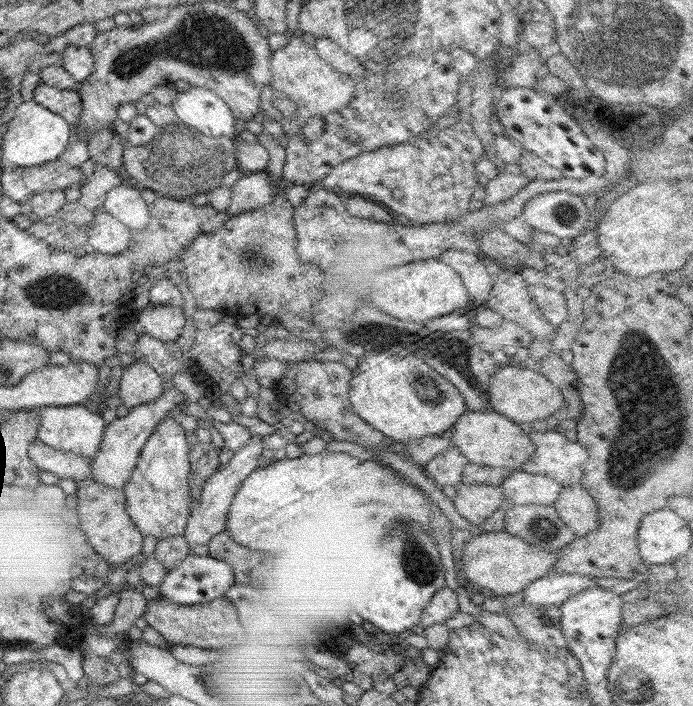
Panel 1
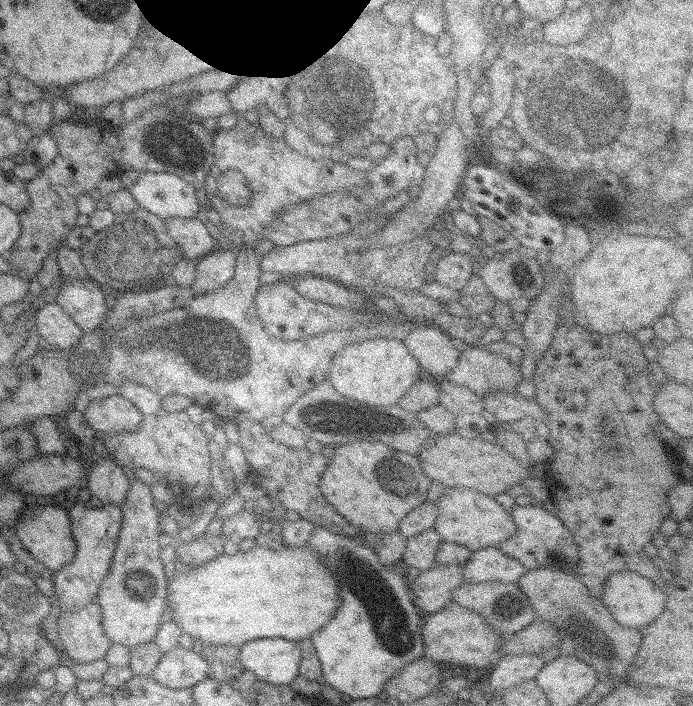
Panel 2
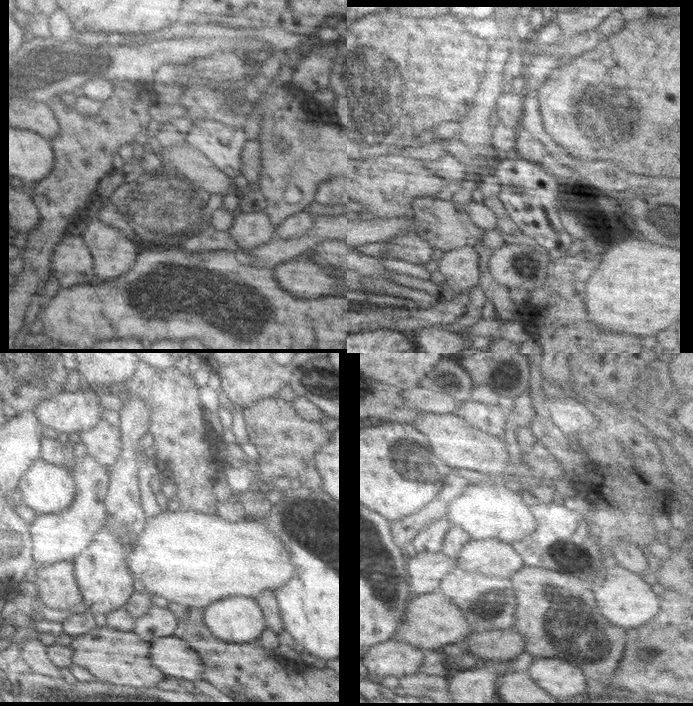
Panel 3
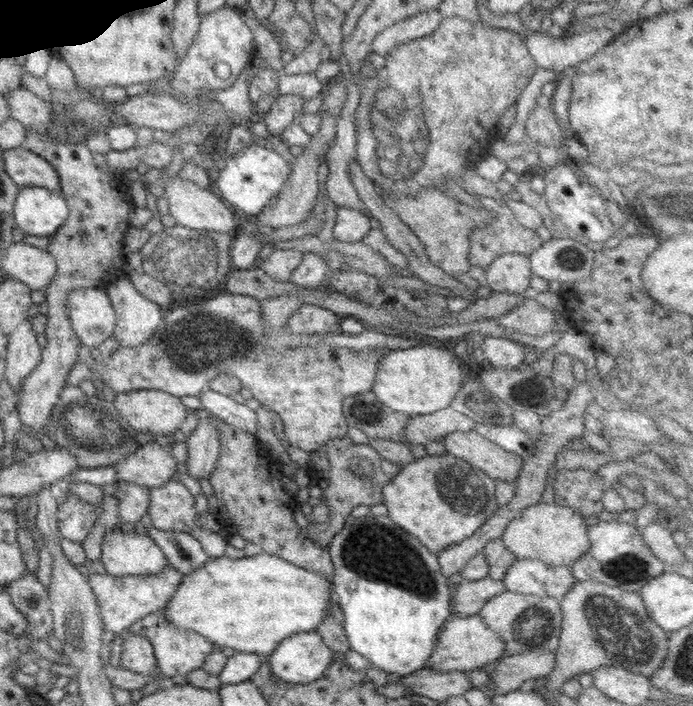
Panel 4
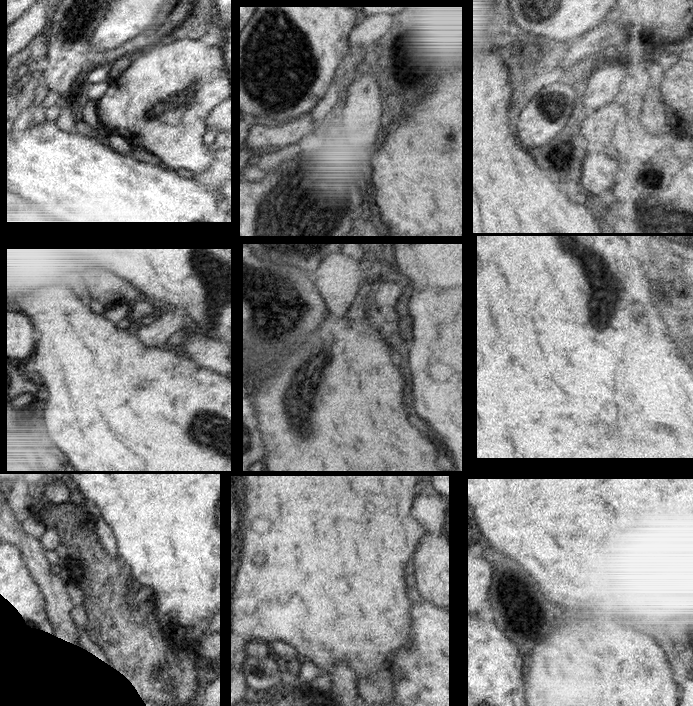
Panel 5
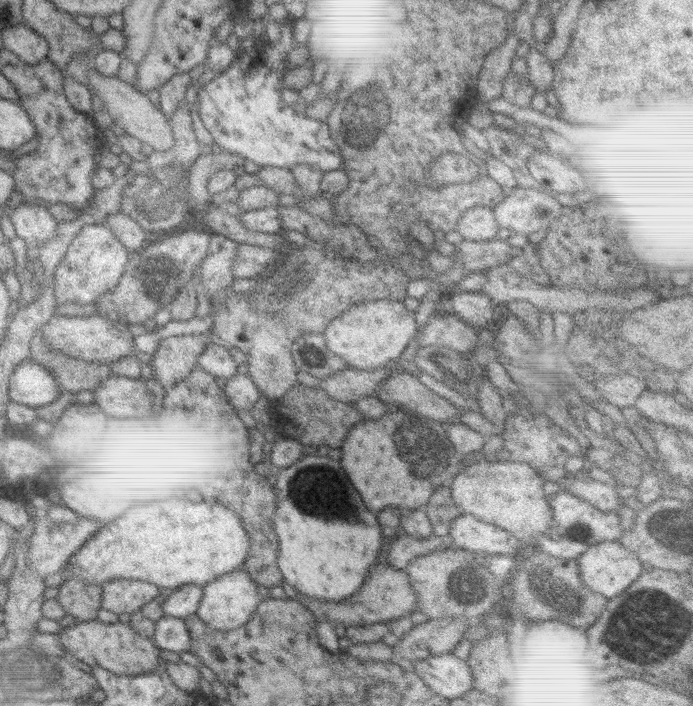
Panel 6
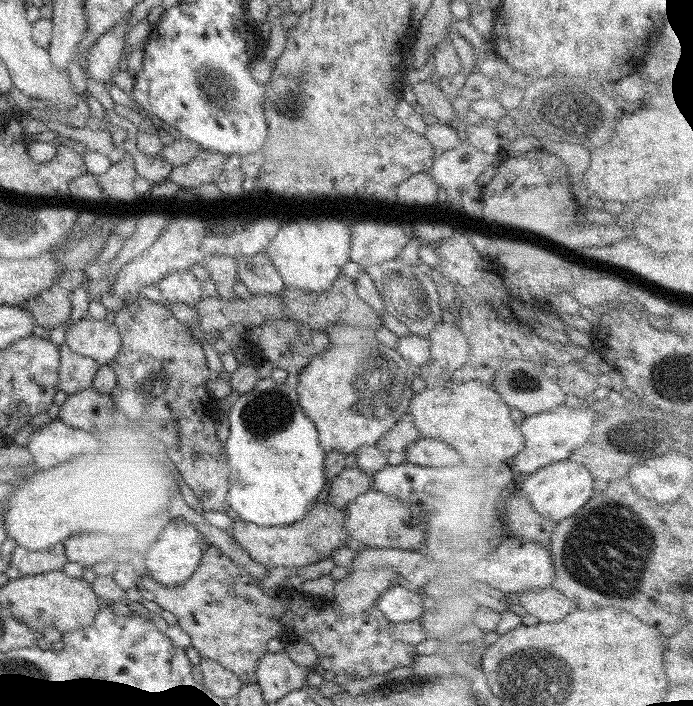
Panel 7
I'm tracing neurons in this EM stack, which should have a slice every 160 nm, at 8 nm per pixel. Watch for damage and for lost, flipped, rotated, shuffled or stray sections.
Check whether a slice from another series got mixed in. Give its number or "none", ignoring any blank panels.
5

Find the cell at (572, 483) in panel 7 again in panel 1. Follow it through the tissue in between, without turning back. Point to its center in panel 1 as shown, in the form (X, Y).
(664, 536)

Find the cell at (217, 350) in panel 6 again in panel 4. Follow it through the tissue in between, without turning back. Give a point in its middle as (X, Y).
(220, 407)

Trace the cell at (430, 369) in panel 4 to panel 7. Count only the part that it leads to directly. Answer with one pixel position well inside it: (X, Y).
(313, 251)

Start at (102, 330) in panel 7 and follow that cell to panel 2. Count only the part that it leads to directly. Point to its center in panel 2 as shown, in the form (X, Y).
(44, 476)

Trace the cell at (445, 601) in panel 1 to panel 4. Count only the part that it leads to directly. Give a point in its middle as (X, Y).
(438, 686)

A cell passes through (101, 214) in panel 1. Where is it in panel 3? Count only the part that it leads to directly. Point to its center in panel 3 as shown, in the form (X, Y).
(73, 263)

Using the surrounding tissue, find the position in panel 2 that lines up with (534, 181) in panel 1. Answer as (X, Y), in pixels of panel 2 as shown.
(492, 254)

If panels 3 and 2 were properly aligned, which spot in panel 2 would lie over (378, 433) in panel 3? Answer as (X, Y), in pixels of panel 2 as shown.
(361, 459)

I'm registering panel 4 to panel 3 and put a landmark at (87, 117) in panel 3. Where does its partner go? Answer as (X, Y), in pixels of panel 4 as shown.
(104, 175)

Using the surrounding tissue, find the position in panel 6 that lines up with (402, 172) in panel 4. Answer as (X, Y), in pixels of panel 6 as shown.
(376, 120)

